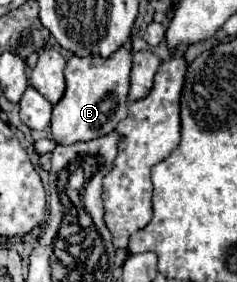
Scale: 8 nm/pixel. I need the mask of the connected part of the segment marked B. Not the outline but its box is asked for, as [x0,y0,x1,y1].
[52,47,130,145]

